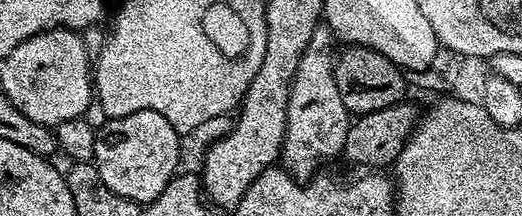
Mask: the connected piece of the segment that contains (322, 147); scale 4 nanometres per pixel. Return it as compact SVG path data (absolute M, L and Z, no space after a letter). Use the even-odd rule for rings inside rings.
M319 25L312 33L312 41L308 41L308 49L304 49L300 57L300 65L290 85L290 100L286 110L286 140L282 142L280 156L281 166L299 181L311 178L325 159L341 156L346 144L352 116L338 92L334 76L335 62L334 33L329 27Z

